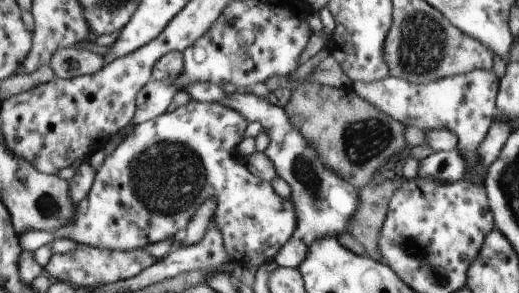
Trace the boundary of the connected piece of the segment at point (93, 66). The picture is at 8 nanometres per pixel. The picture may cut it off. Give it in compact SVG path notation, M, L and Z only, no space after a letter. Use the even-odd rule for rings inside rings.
M75 47L59 49L51 63L57 77L67 79L97 73L107 64L104 55Z

